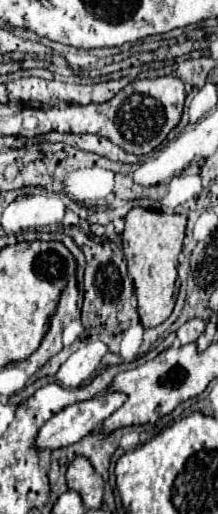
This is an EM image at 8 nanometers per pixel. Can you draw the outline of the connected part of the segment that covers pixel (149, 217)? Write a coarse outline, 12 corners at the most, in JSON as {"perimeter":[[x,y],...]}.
{"perimeter":[[135,207],[123,251],[143,327],[175,307],[185,215]]}

